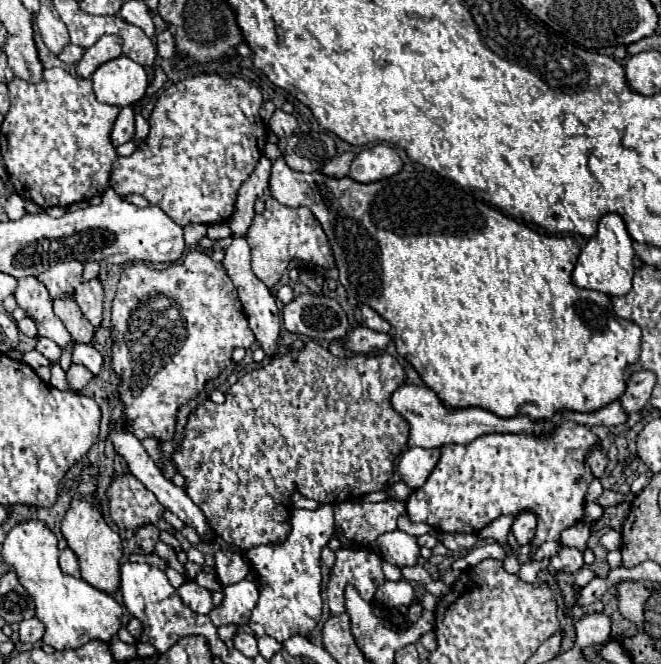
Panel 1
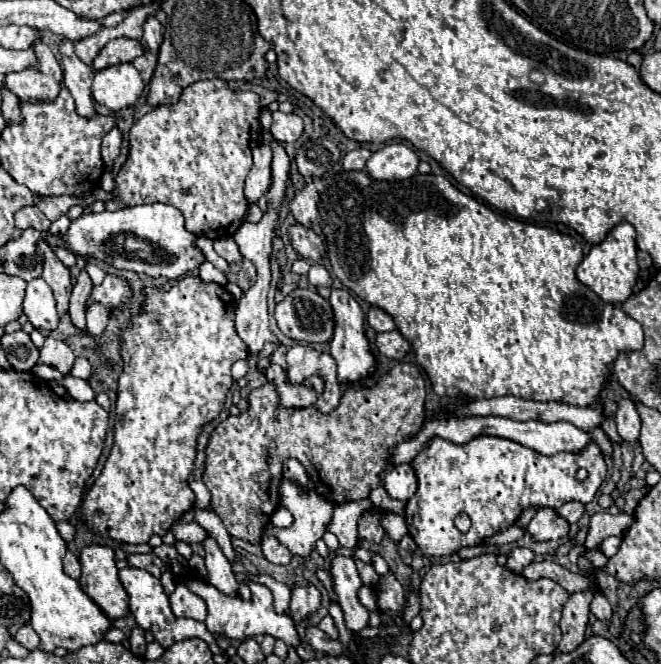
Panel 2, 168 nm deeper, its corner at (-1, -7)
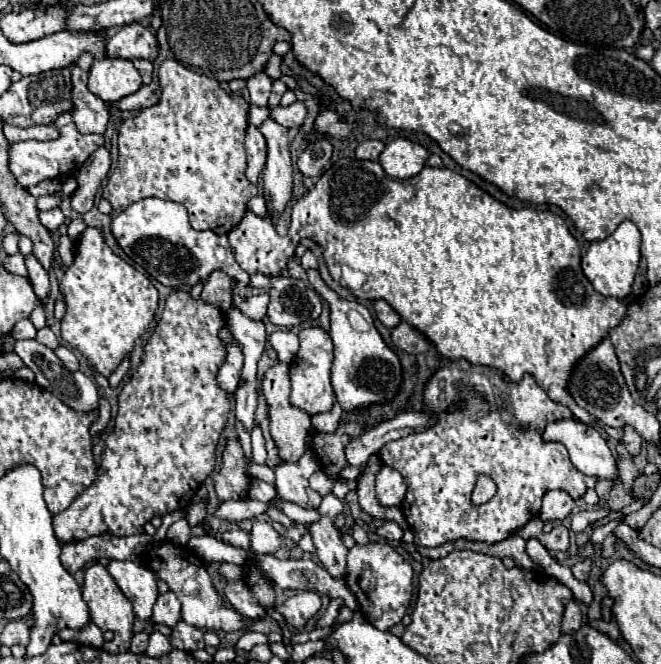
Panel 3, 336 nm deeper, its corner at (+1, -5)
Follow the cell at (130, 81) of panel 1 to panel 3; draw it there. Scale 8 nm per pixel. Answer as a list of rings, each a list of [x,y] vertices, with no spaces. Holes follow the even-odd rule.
[[[96,57],[90,67],[88,89],[104,103],[114,103],[142,87],[142,77],[130,59]]]

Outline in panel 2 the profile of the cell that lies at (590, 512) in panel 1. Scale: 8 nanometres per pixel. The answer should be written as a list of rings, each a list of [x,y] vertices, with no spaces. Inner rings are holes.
[[[550,507],[540,509],[534,515],[534,519],[530,521],[530,525],[526,527],[528,535],[538,543],[550,541],[550,539],[562,539],[568,535],[568,529],[570,529],[570,525],[562,517],[558,517],[554,513],[554,509],[550,509]]]

